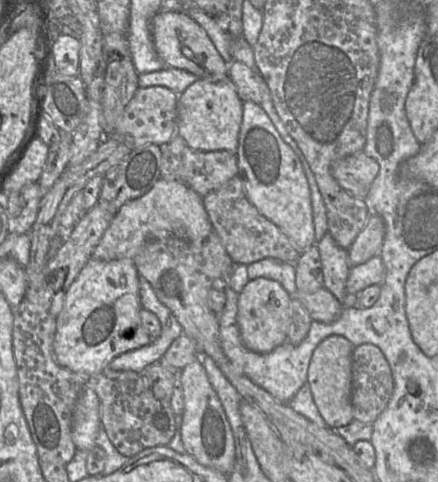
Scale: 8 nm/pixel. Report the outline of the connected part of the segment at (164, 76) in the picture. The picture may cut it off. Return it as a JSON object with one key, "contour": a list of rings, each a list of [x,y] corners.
{"contour":[[[166,67],[159,71],[138,74],[138,87],[163,86],[178,95],[185,91],[199,77],[180,68]]]}

